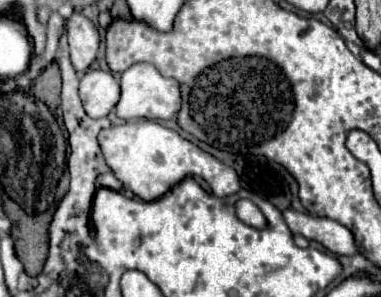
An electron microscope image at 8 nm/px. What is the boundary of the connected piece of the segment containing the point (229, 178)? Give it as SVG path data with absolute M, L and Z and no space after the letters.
M141 119L123 125L111 125L99 133L99 145L115 177L125 185L125 189L131 189L143 201L159 199L187 175L197 175L207 181L215 197L227 197L239 191L239 177L233 167L227 167L189 139L183 139L177 131L167 129L157 121Z

